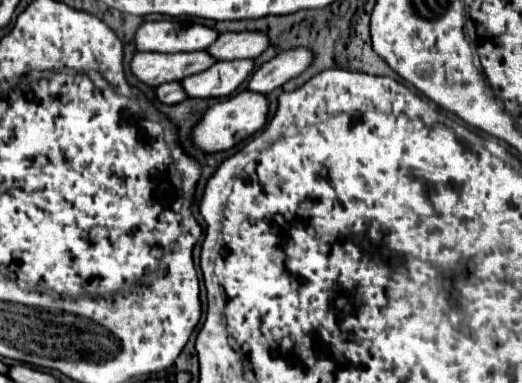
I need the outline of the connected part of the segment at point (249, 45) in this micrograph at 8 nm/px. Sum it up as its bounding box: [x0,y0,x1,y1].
[209,31,269,61]

